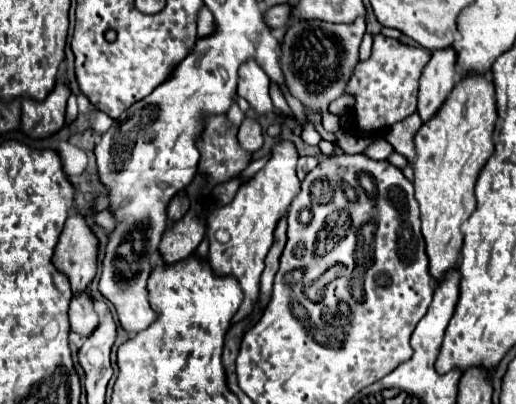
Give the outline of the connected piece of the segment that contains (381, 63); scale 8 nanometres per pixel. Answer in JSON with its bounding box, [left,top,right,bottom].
[346,35,432,135]

